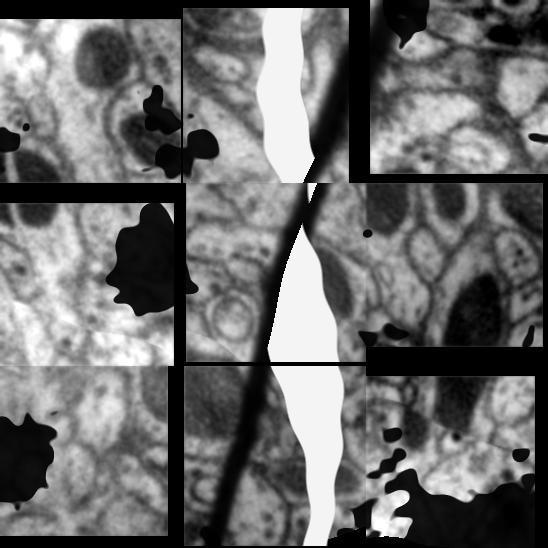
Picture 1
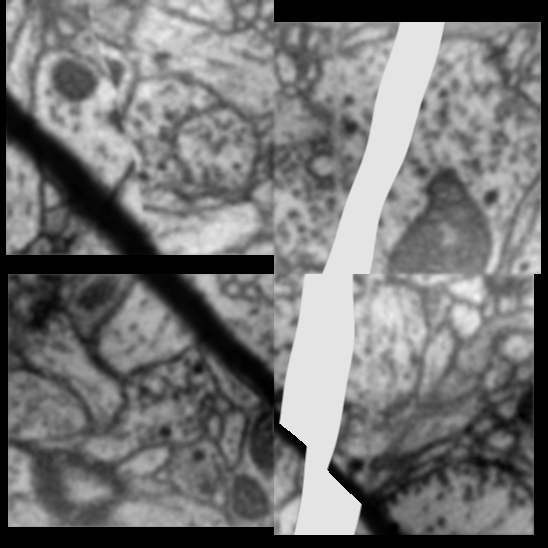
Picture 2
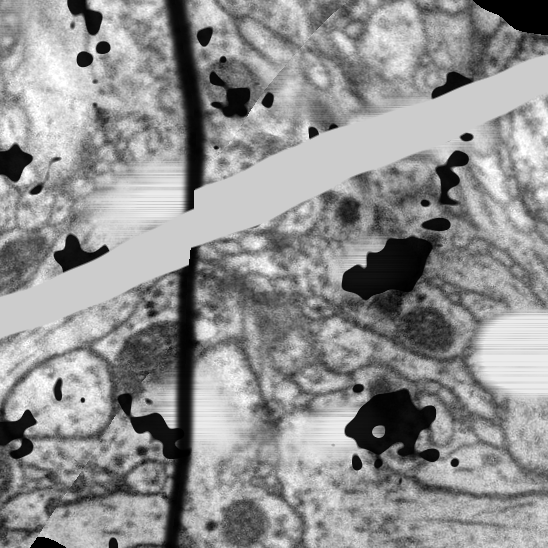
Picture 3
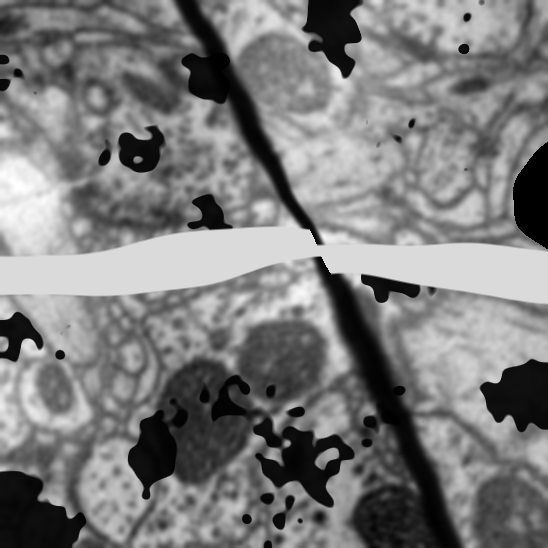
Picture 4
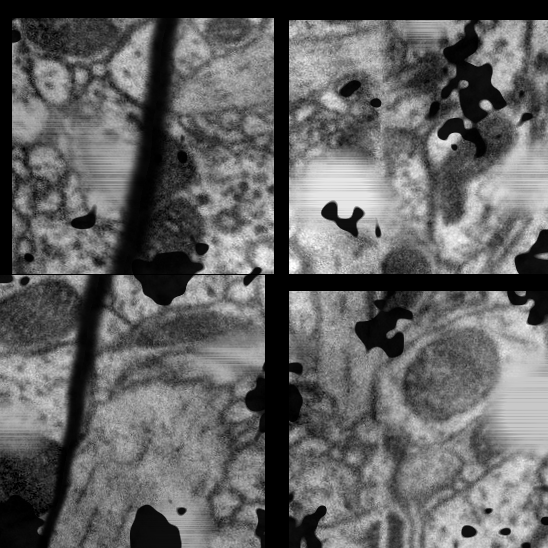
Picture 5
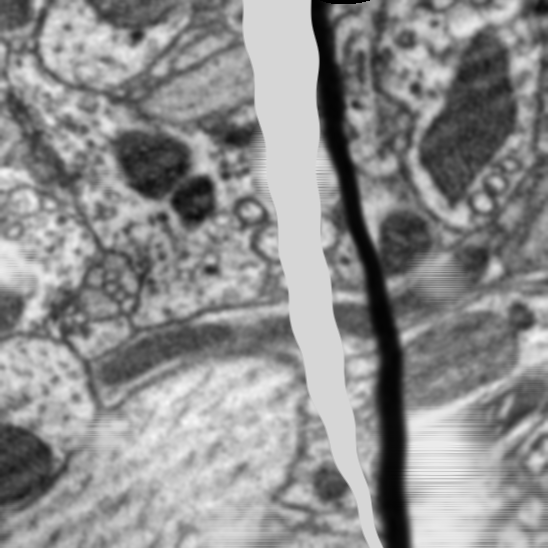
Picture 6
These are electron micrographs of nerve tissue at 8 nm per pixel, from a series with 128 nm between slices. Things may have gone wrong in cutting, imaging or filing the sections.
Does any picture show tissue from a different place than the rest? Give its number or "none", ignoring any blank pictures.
1

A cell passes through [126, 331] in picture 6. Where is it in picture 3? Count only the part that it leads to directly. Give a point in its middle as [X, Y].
[316, 378]

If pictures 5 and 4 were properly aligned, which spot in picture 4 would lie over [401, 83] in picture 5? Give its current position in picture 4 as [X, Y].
[56, 165]

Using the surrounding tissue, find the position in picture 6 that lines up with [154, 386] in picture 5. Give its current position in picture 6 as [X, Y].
[185, 395]

